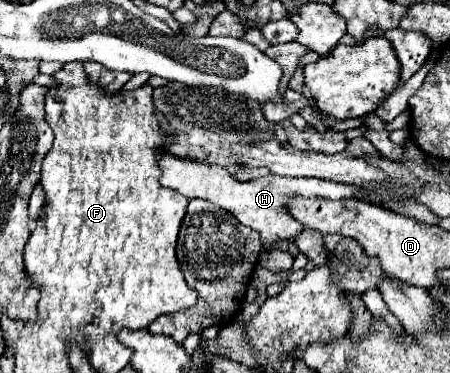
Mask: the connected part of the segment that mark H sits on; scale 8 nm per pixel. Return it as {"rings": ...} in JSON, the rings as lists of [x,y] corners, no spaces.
{"rings":[[[157,149],[159,157],[159,167],[161,167],[161,183],[169,189],[179,191],[181,195],[193,199],[207,199],[219,205],[221,209],[231,211],[233,217],[237,217],[243,225],[251,227],[253,231],[259,231],[263,237],[263,247],[269,251],[271,245],[279,239],[293,241],[295,235],[301,231],[301,223],[291,217],[287,211],[287,199],[295,195],[303,197],[331,197],[331,199],[341,199],[341,197],[355,197],[355,199],[369,199],[367,195],[361,193],[359,187],[355,185],[339,185],[333,181],[319,181],[315,177],[281,177],[281,175],[267,175],[261,179],[253,181],[237,181],[229,175],[225,167],[219,165],[209,165],[203,161],[193,161],[185,157],[177,157],[167,153],[165,149]]]}

